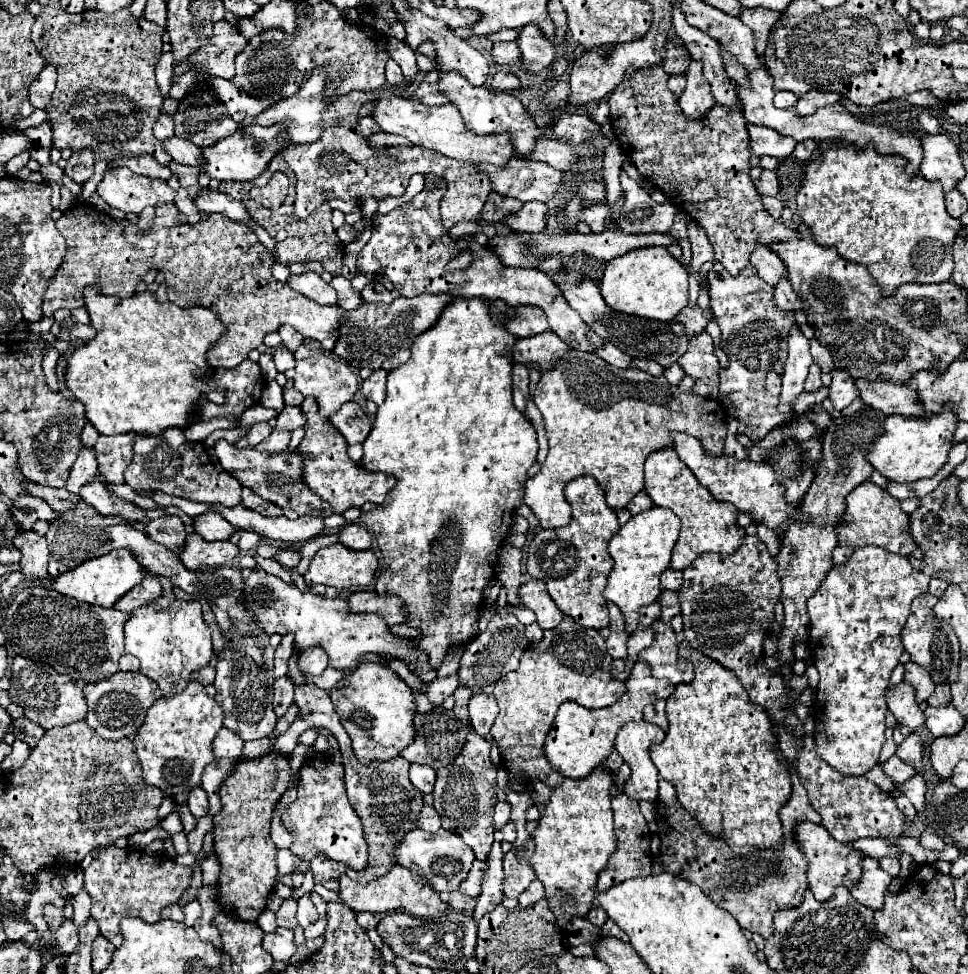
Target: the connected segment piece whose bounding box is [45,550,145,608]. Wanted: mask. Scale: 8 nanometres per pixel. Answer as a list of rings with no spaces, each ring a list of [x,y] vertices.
[[[113,550],[105,556],[93,558],[93,560],[85,560],[83,564],[75,566],[73,570],[51,578],[49,582],[45,582],[47,590],[57,590],[63,596],[75,598],[79,602],[87,602],[93,606],[101,606],[101,608],[111,608],[123,594],[127,594],[133,586],[137,586],[143,580],[145,572],[141,570],[141,564],[133,558],[133,554],[129,550]]]

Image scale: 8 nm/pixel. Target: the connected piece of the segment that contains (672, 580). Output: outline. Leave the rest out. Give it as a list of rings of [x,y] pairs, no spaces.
[[[667,568],[667,570],[661,574],[661,588],[663,588],[663,590],[673,590],[673,592],[677,592],[677,590],[681,588],[681,584],[683,584],[683,574],[681,574],[681,572]]]

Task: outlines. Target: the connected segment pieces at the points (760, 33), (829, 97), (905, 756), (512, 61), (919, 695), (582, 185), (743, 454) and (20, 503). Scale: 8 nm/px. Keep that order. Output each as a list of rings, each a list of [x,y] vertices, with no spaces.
[[[745,8],[743,10],[741,22],[753,30],[755,48],[757,48],[759,56],[763,56],[763,52],[767,48],[767,38],[769,38],[771,26],[779,20],[779,16],[781,16],[781,12],[773,12],[767,8]]]
[[[813,90],[813,92],[807,92],[807,94],[799,96],[799,102],[797,102],[795,110],[799,112],[799,116],[811,116],[811,114],[815,114],[817,108],[827,106],[827,104],[835,104],[835,102],[839,102],[839,98],[841,98],[841,92]]]
[[[913,734],[913,736],[905,738],[905,742],[899,746],[897,756],[899,756],[901,760],[905,760],[907,764],[915,766],[915,768],[917,768],[917,774],[921,774],[921,772],[923,772],[923,764],[921,764],[921,756],[923,756],[923,754],[921,754],[921,752],[923,752],[921,738],[919,738],[917,734]]]
[[[497,42],[497,44],[493,44],[491,54],[499,66],[517,68],[521,64],[521,50],[515,42]]]
[[[915,662],[905,664],[905,682],[909,682],[915,688],[915,700],[919,704],[923,704],[935,690],[935,684],[931,676],[927,674],[927,670]]]
[[[589,180],[589,182],[579,182],[579,192],[589,200],[589,202],[601,202],[605,198],[605,186],[601,182]]]
[[[729,420],[729,430],[727,430],[727,440],[725,440],[725,454],[733,456],[737,460],[749,460],[749,452],[737,442],[737,422],[733,424]]]
[[[23,495],[17,498],[17,500],[14,500],[14,505],[17,507],[28,507],[35,510],[41,520],[49,522],[56,518],[56,513],[39,497]]]

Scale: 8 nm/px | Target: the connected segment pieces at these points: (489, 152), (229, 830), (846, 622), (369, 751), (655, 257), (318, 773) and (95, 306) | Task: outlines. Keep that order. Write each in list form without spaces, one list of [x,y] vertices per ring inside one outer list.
[[[381,90],[381,92],[377,92],[377,106],[375,106],[373,118],[377,120],[381,130],[385,130],[389,134],[401,134],[411,144],[435,150],[447,158],[455,158],[455,160],[463,160],[463,162],[507,164],[515,156],[515,148],[511,144],[509,132],[499,132],[493,136],[491,134],[477,136],[465,126],[459,110],[453,104],[427,106],[427,104],[419,104],[415,100],[401,98],[391,90]]]
[[[269,752],[261,758],[239,758],[235,770],[223,780],[219,796],[221,810],[215,814],[215,854],[221,864],[217,900],[237,918],[257,920],[269,892],[275,888],[277,848],[269,836],[269,822],[275,804],[295,784],[289,758]]]
[[[869,546],[869,548],[859,548],[853,552],[851,560],[843,566],[833,566],[833,570],[827,574],[827,578],[823,580],[823,584],[819,586],[819,590],[809,598],[807,602],[807,608],[809,608],[809,636],[811,636],[810,644],[813,650],[809,650],[814,659],[814,664],[821,674],[821,680],[819,680],[819,686],[817,686],[817,726],[815,726],[815,748],[817,748],[817,754],[833,768],[837,768],[839,774],[843,776],[865,776],[873,766],[879,764],[879,752],[885,744],[885,716],[887,716],[887,704],[885,704],[885,690],[887,690],[887,684],[889,684],[889,678],[891,678],[891,672],[893,668],[899,664],[899,658],[903,654],[903,642],[901,642],[901,630],[911,614],[911,602],[913,598],[921,596],[921,594],[927,594],[929,592],[929,576],[925,576],[923,572],[917,572],[911,568],[909,560],[905,556],[897,556],[897,554],[889,554],[885,552],[883,548],[877,548],[877,546]]]
[[[363,662],[357,670],[347,672],[329,690],[329,696],[361,764],[391,760],[415,740],[415,696],[411,688],[387,664]]]
[[[647,246],[613,258],[605,264],[601,280],[601,294],[605,302],[625,314],[669,322],[689,302],[689,272],[663,246]]]
[[[315,758],[303,764],[299,772],[297,800],[283,812],[283,826],[291,832],[293,844],[291,852],[301,860],[313,860],[315,856],[325,856],[333,862],[341,862],[351,870],[365,870],[367,866],[367,844],[363,836],[363,826],[355,810],[345,796],[343,784],[343,764],[327,762]]]
[[[85,288],[85,308],[89,310],[91,326],[97,328],[97,336],[87,346],[81,346],[81,348],[77,348],[73,352],[73,356],[71,356],[69,364],[67,364],[67,386],[75,394],[75,398],[85,404],[87,420],[97,428],[99,434],[125,434],[125,432],[135,432],[135,434],[151,434],[151,436],[157,436],[157,434],[161,434],[167,428],[189,428],[197,420],[197,414],[199,414],[199,398],[201,396],[205,396],[209,402],[215,402],[215,404],[225,404],[227,402],[225,388],[219,388],[213,380],[209,380],[211,374],[213,374],[213,368],[207,364],[207,350],[211,348],[213,342],[217,342],[227,332],[223,328],[223,324],[217,320],[217,316],[211,310],[207,310],[207,308],[187,308],[187,310],[183,310],[183,308],[179,308],[173,302],[159,304],[155,300],[155,296],[149,294],[149,292],[133,294],[131,298],[103,296],[103,294],[99,294],[99,288]]]

